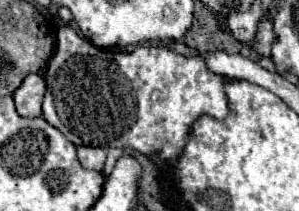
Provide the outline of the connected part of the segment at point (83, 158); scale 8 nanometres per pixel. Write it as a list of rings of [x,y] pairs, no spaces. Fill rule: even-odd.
[[[78,147],[78,159],[84,169],[102,171],[106,163],[106,151],[100,147]]]

